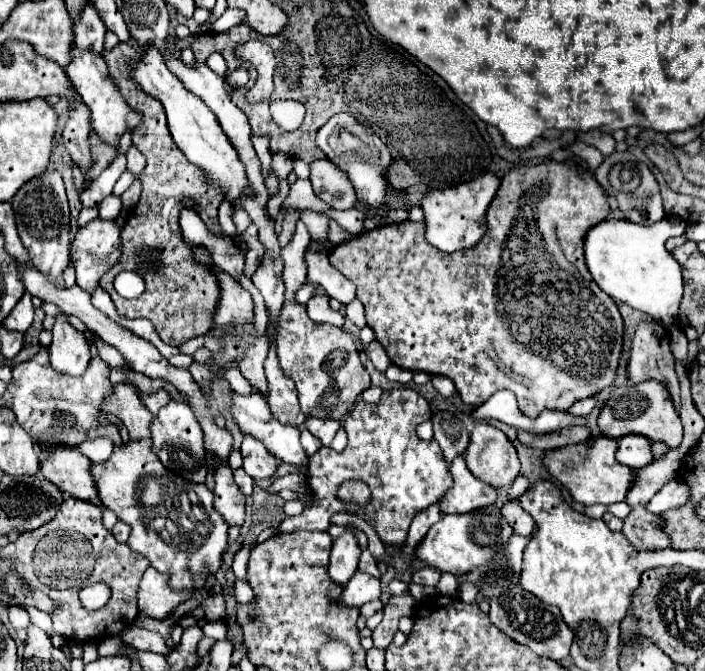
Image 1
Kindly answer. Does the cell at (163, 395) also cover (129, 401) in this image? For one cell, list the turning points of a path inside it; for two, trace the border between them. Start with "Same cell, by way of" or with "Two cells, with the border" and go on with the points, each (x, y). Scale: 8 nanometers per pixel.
Two cells, with the border (135, 387), (137, 394), (141, 397), (142, 403), (145, 405), (145, 408), (147, 408), (147, 410), (149, 410), (149, 412), (153, 414), (154, 417)

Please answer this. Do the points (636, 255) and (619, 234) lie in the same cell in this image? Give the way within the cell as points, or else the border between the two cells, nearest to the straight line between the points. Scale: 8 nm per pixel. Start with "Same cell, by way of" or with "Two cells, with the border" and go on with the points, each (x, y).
Same cell, by way of (630, 245)

